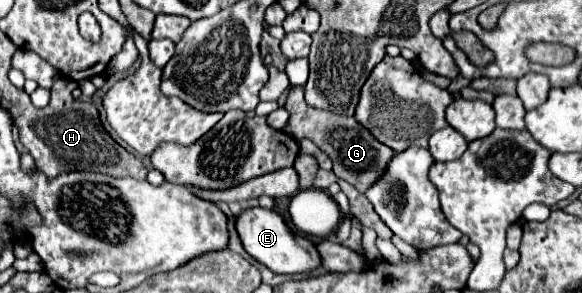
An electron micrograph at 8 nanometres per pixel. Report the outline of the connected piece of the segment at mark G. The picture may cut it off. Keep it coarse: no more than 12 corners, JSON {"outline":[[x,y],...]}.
{"outline":[[290,88],[282,128],[312,140],[334,174],[368,190],[394,152],[354,116],[316,110]]}

